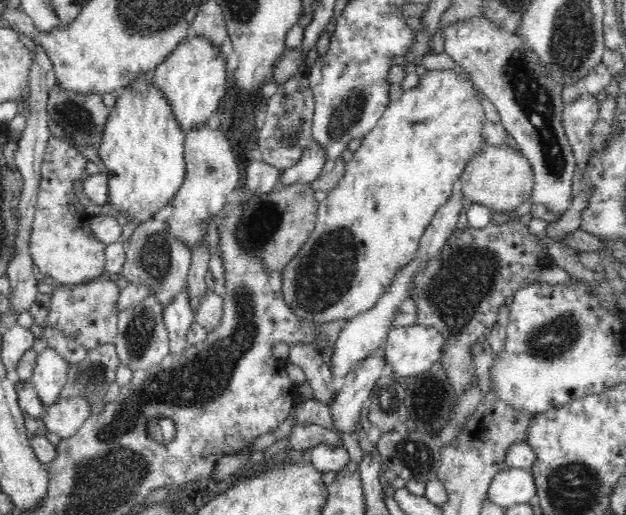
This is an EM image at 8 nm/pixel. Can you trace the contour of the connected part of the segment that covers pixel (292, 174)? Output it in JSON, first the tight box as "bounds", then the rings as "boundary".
{"bounds":[279,142,327,185],"boundary":[[[311,142],[307,149],[303,149],[301,159],[289,167],[283,169],[279,175],[279,185],[289,185],[292,183],[314,183],[321,175],[321,171],[327,161],[327,152],[323,150],[323,146],[319,146],[319,142]]]}

